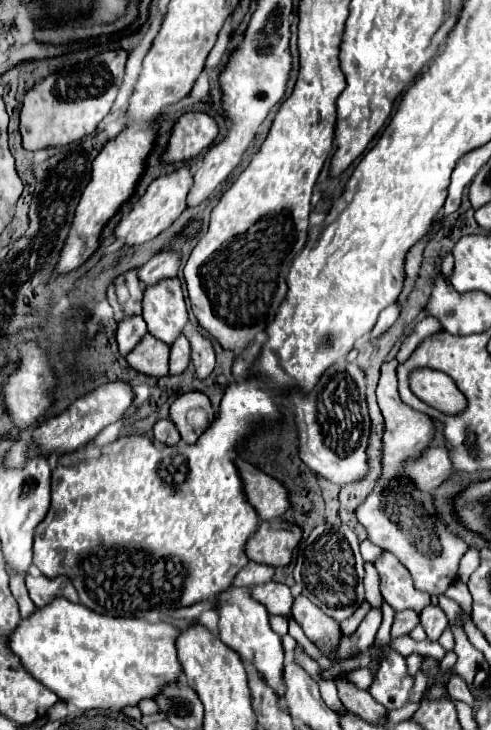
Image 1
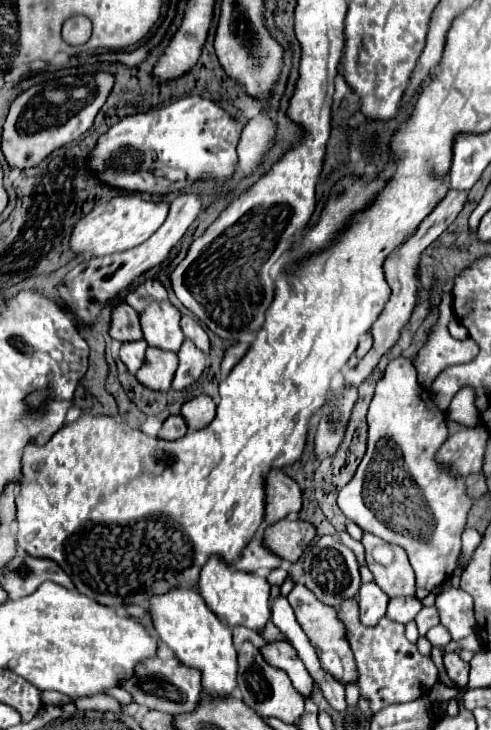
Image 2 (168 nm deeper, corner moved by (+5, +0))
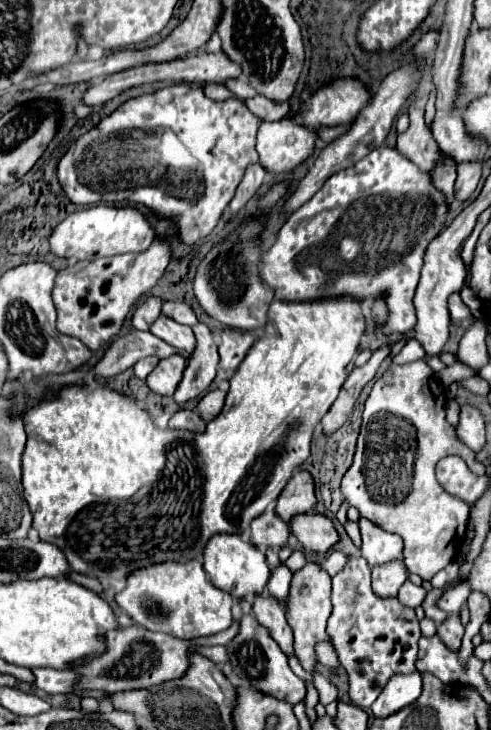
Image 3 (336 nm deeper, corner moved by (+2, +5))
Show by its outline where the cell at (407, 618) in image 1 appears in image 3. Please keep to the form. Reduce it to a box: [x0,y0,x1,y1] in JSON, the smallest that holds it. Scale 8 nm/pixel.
[397,579,427,609]

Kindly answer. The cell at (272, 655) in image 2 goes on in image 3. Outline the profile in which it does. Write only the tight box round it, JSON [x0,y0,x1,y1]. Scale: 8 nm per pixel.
[253,595,295,657]

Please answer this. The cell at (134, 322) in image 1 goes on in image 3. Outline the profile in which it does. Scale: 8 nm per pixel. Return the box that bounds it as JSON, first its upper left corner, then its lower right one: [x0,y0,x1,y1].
[133,357,159,379]

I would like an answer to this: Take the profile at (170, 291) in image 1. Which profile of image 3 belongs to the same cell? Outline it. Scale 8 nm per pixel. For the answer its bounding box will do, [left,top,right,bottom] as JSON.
[149,315,195,353]

